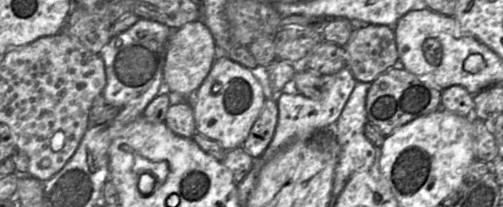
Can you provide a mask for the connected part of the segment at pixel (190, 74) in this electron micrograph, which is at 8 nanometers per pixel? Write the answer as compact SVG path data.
M197 20L173 30L167 44L167 53L163 66L164 90L182 96L197 91L209 73L216 58L216 46L208 28Z

